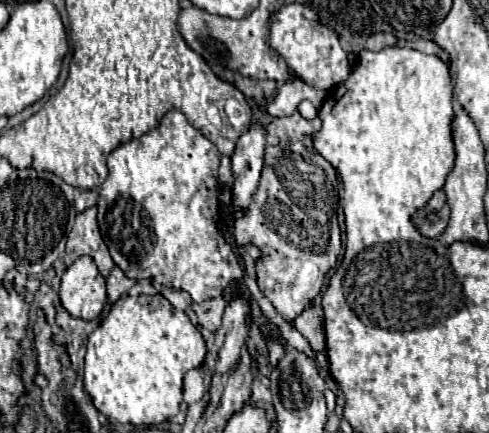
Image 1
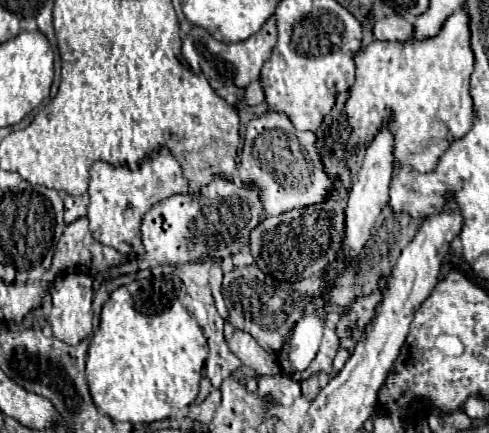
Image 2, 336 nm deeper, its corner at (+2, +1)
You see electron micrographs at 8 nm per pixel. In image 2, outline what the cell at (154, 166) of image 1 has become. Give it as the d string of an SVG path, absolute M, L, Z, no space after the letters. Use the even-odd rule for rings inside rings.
M156 153L142 169L130 171L128 167L114 167L104 161L96 161L90 169L90 189L88 189L88 221L90 231L96 241L102 245L110 245L120 251L124 257L134 257L144 253L140 221L144 213L160 199L176 195L176 193L192 193L188 181L184 181L182 169L178 161L168 153Z

